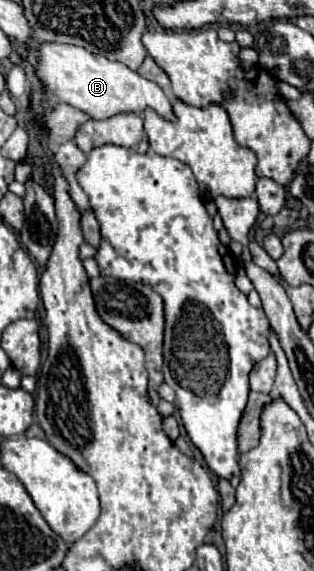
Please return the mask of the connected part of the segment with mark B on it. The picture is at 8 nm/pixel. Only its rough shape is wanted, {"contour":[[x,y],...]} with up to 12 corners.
{"contour":[[42,43],[36,71],[92,119],[150,107],[174,121],[160,85],[82,47]]}

